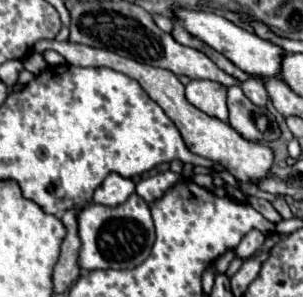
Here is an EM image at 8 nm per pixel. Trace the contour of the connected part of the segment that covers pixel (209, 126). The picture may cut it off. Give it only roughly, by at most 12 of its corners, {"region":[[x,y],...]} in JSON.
{"region":[[37,41],[69,65],[109,67],[137,83],[187,149],[239,183],[267,179],[273,149],[185,99],[175,73],[113,51]]}

